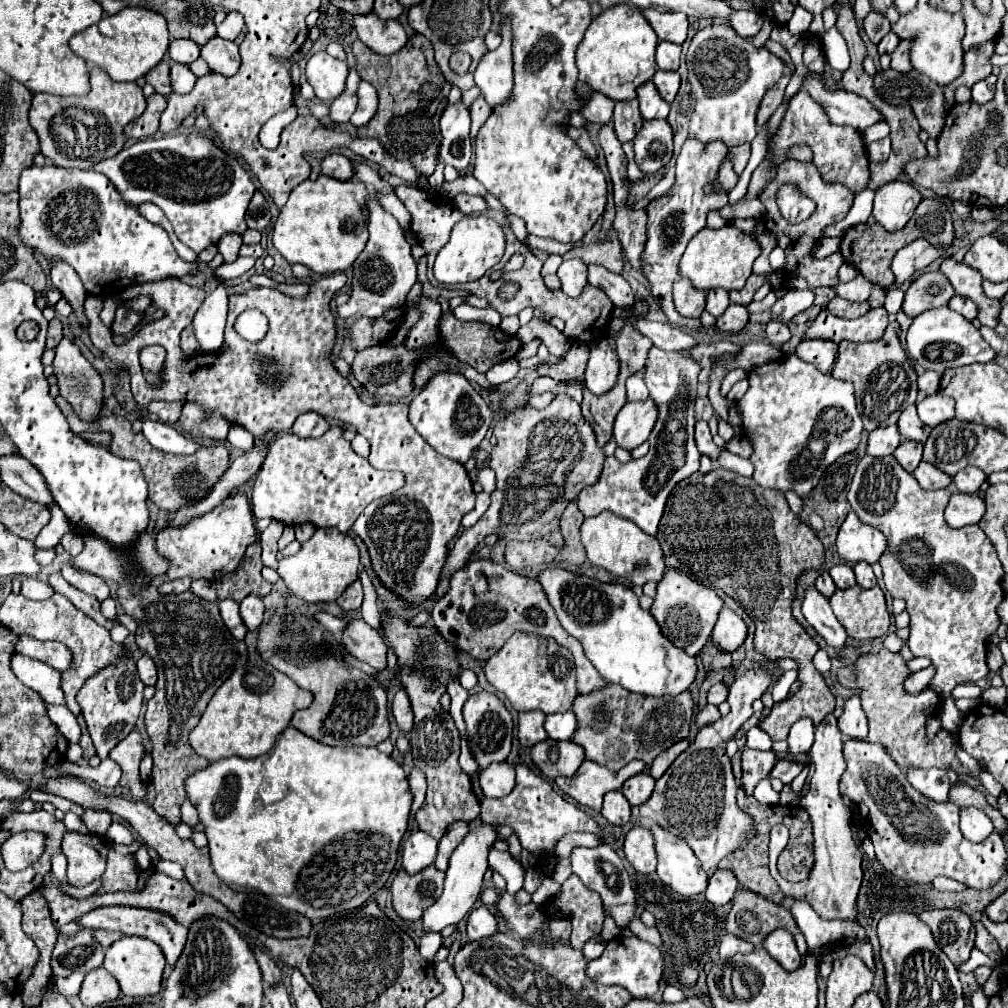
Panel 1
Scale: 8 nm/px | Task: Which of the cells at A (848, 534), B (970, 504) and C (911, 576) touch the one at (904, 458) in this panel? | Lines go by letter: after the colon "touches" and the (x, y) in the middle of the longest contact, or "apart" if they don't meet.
A: apart
B: apart
C: touches (899, 465)

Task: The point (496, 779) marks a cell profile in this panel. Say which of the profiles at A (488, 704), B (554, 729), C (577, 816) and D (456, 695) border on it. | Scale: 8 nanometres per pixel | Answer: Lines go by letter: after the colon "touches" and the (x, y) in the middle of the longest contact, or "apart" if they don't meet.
A: touches (492, 763)
B: apart
C: touches (512, 788)
D: apart

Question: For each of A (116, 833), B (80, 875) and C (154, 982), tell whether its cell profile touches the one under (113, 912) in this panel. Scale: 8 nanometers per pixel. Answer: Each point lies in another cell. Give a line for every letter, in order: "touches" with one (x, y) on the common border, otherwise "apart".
A: apart
B: apart
C: touches (154, 943)

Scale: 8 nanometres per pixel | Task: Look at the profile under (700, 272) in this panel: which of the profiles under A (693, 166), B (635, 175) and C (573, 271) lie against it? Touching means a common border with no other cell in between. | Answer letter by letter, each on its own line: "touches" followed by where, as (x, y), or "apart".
A: touches (685, 249)
B: apart
C: apart

